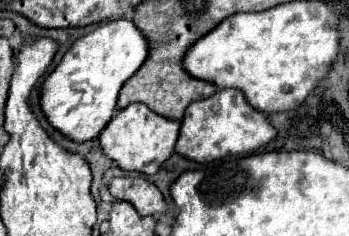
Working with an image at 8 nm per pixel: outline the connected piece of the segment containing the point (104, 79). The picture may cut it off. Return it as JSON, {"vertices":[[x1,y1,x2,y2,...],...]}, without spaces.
{"vertices":[[117,18,101,24,79,38,63,56,61,64,49,74,41,90,41,108,53,128,75,142,85,142,101,134,117,108,117,96,127,78,131,78,147,60,149,42,133,20]]}

